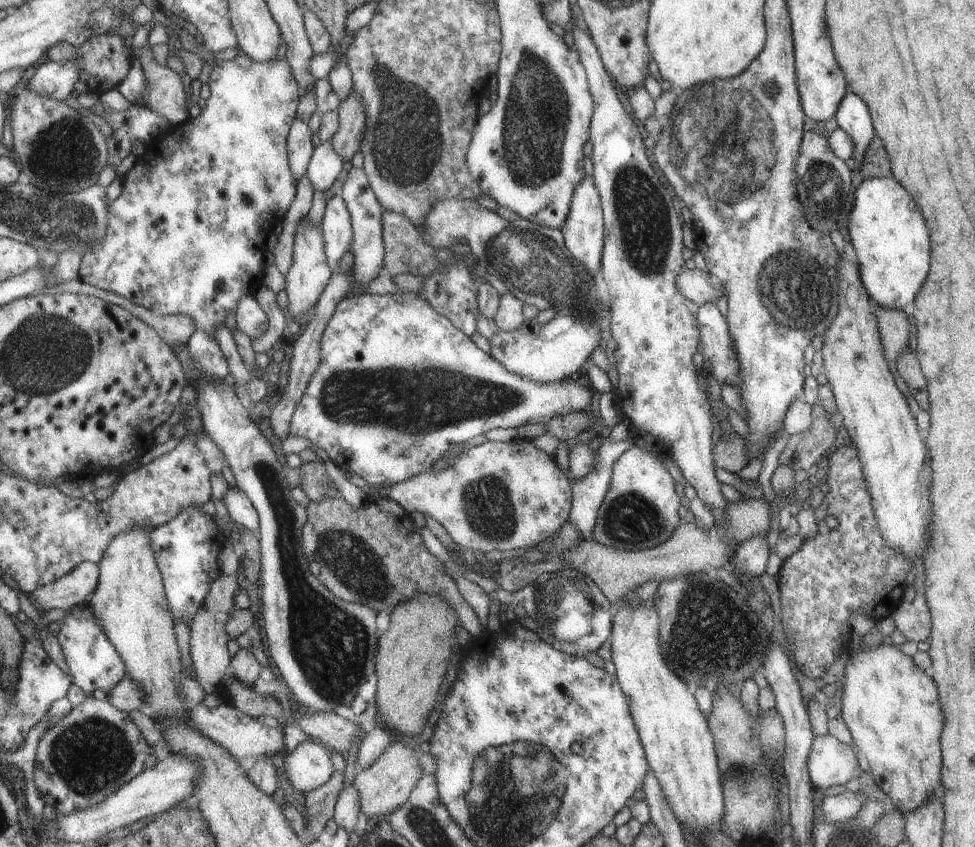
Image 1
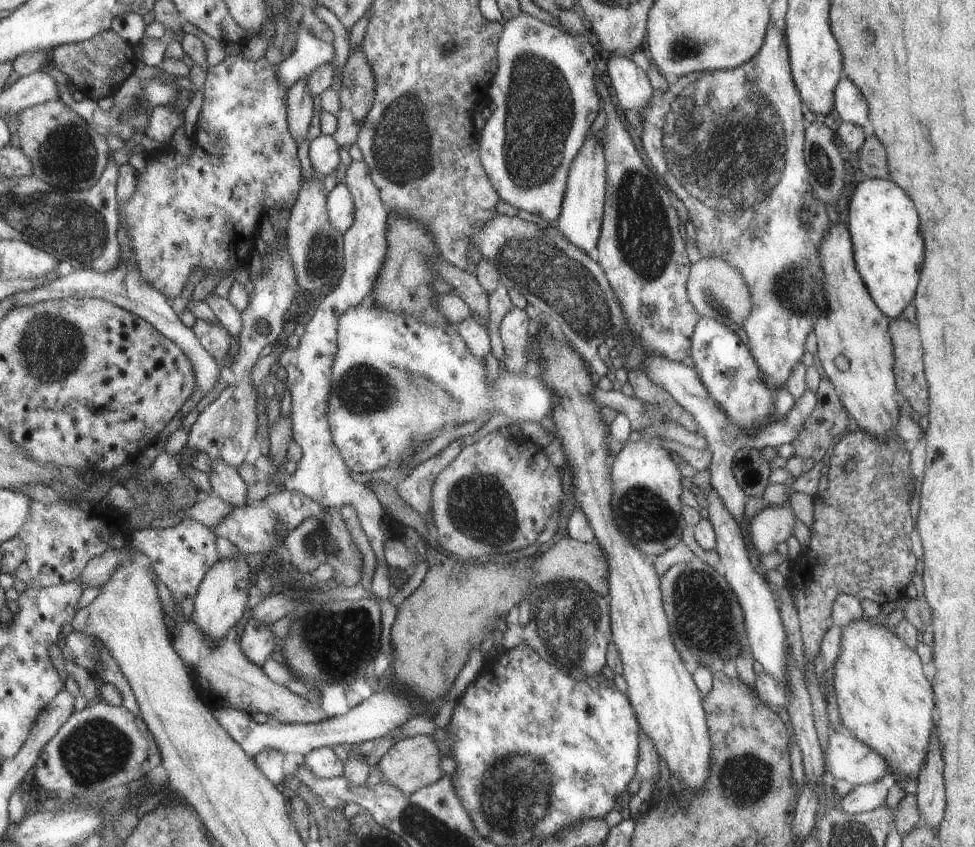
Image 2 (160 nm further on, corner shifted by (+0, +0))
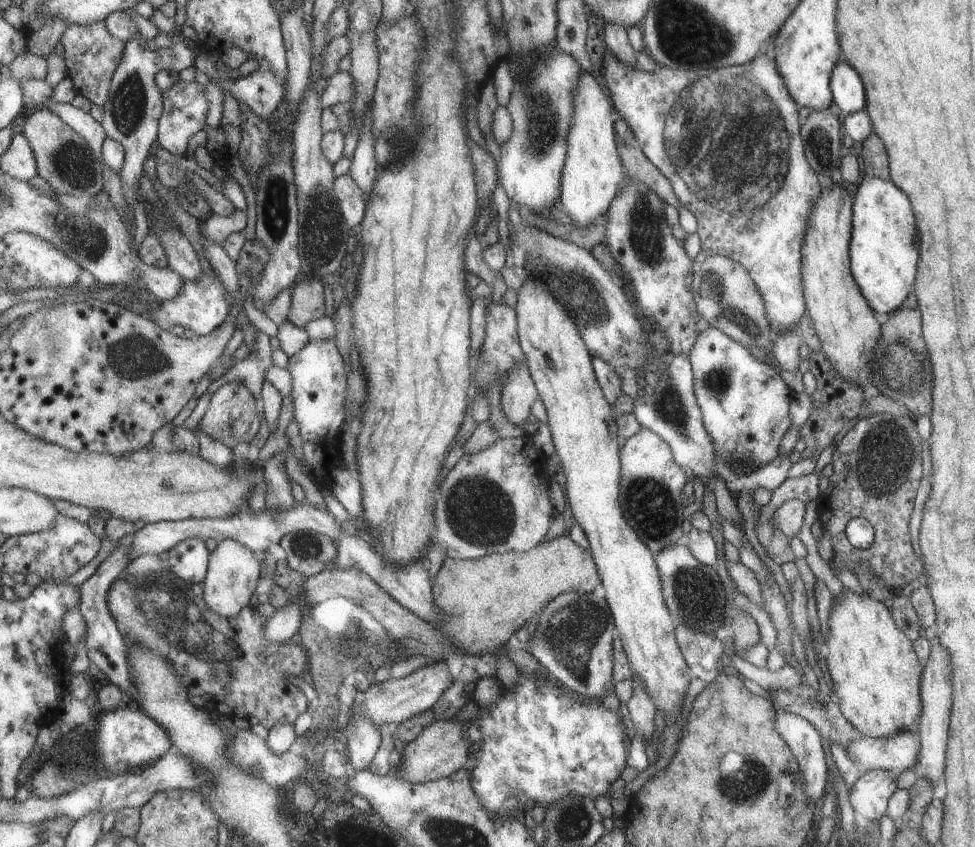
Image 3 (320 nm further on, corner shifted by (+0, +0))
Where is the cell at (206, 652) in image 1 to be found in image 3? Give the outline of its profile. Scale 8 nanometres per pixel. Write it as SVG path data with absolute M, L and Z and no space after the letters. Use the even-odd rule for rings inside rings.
M223 539L210 552L206 576L202 580L202 599L207 608L220 617L234 617L243 606L247 606L259 578L259 562L253 558L253 551L238 541Z

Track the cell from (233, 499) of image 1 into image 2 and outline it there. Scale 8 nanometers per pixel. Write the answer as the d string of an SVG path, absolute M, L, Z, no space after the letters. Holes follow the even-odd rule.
M213 459L210 465L208 479L212 490L211 494L227 500L231 503L232 508L246 505L247 485L239 477L236 467L225 464L219 459Z

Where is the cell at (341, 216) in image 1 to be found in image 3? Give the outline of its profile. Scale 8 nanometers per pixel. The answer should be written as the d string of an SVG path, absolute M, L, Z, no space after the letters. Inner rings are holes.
M347 172L334 178L334 196L338 197L338 205L342 212L342 219L349 226L356 226L364 215L366 207L366 194L355 184Z

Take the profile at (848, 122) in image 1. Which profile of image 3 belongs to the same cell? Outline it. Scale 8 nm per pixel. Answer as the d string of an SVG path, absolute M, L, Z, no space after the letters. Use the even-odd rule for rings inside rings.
M838 60L831 75L830 87L835 104L843 113L854 113L864 108L865 93L861 78L847 62Z

